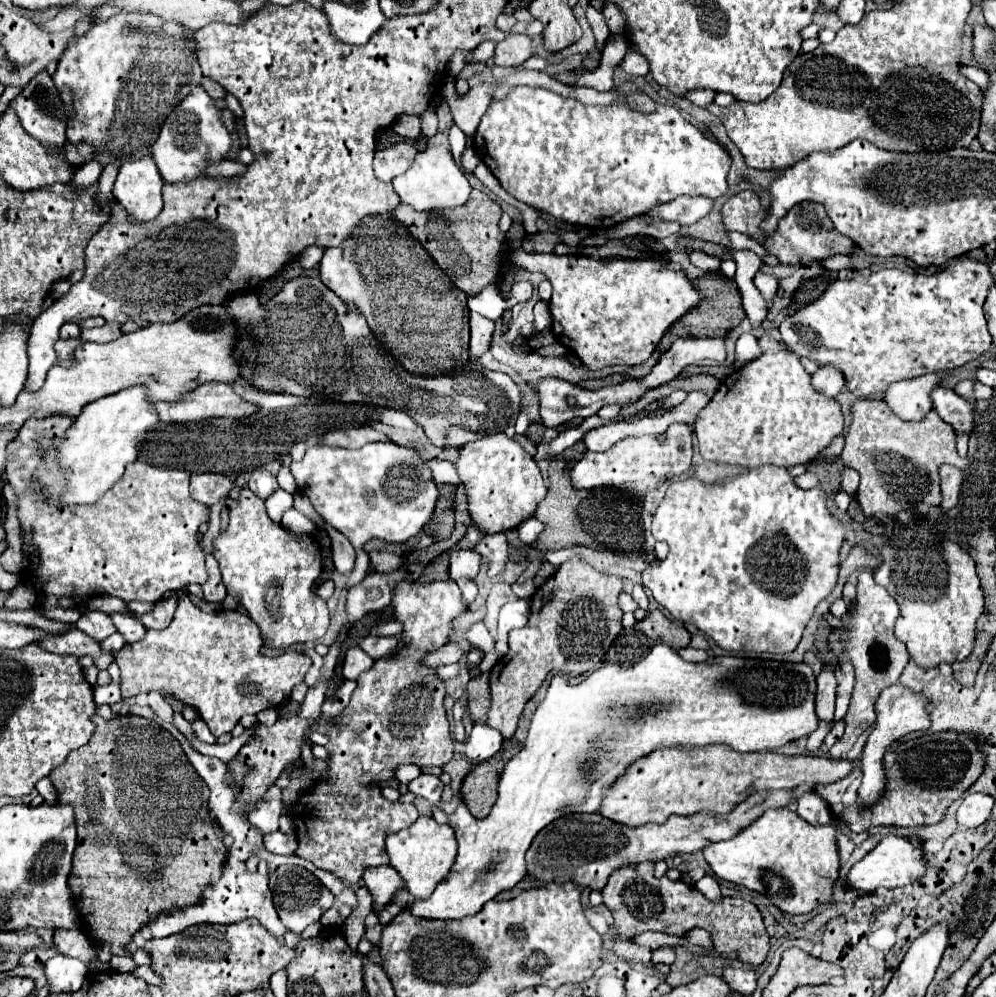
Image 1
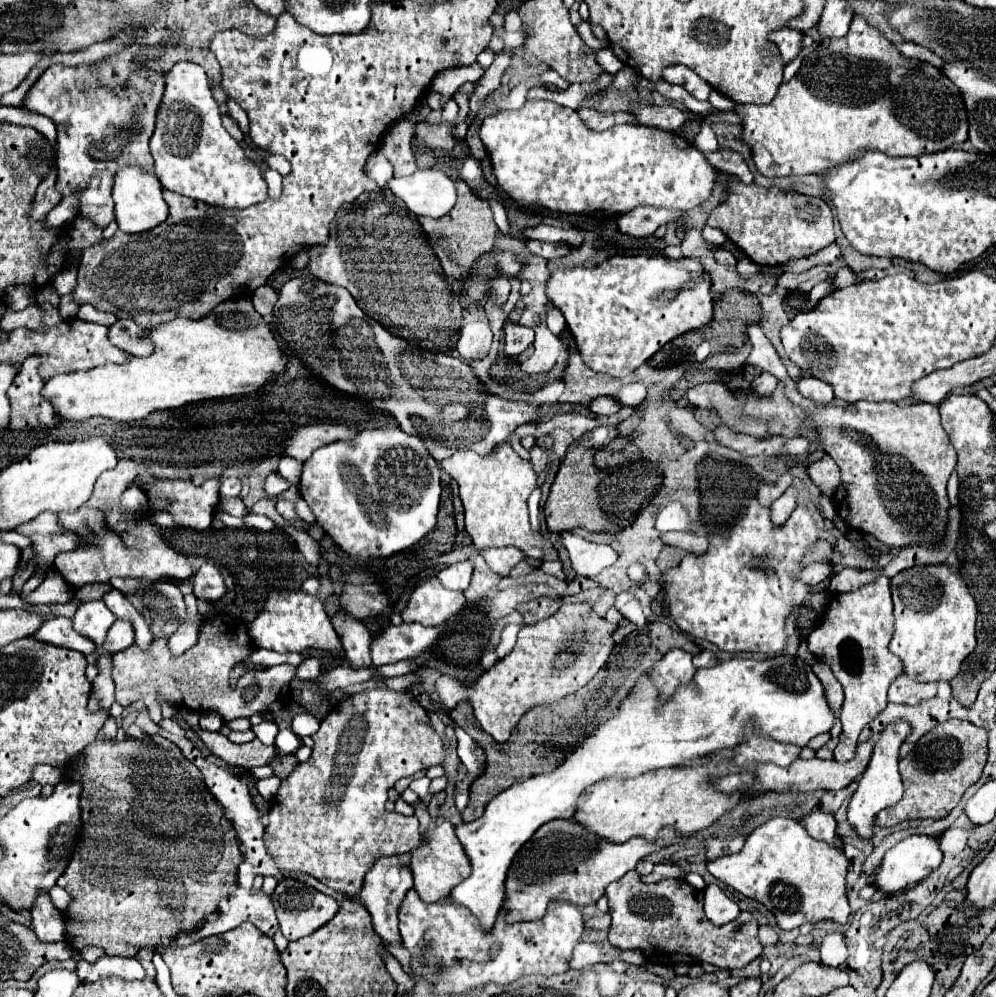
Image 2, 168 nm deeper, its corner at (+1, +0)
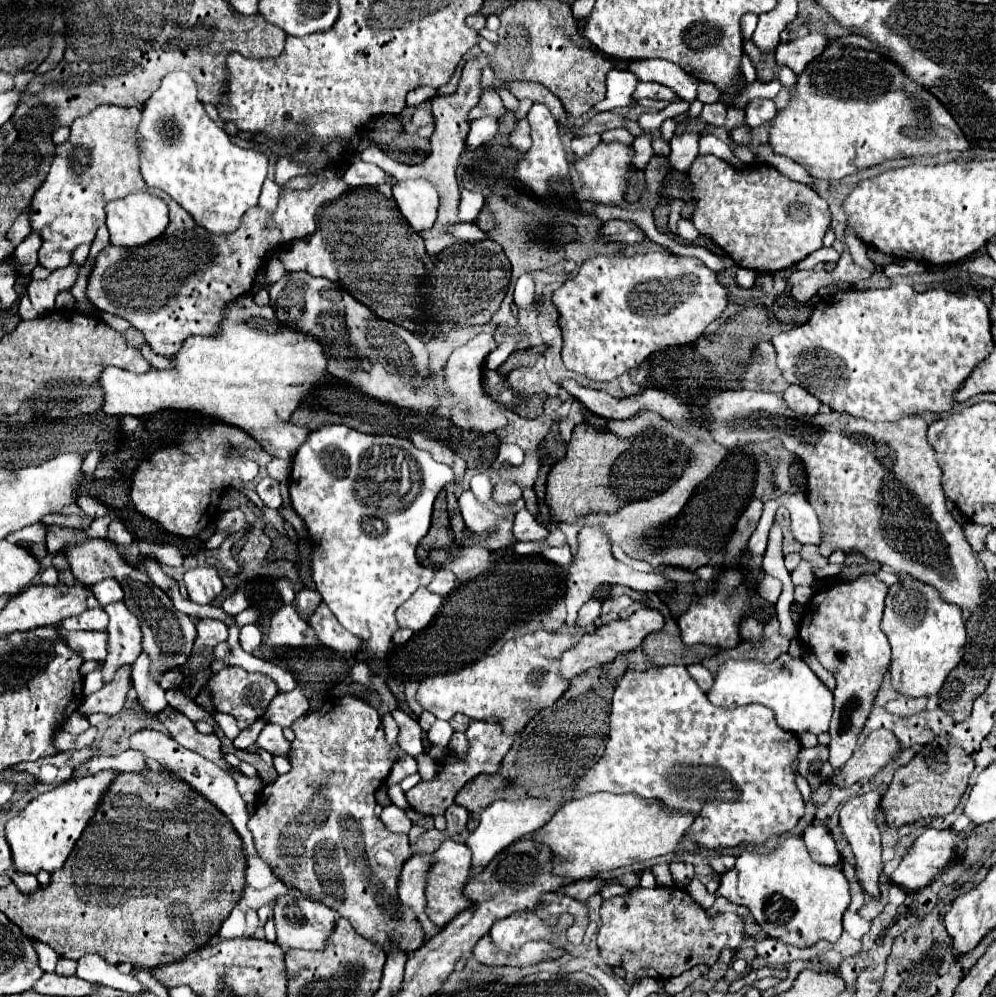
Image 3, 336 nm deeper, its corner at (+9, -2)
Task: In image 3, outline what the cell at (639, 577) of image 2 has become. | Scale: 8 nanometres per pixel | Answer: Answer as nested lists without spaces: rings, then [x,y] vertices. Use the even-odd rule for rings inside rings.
[[[584,526],[580,530],[580,548],[578,548],[578,554],[570,566],[570,572],[568,572],[568,578],[566,578],[566,594],[564,594],[564,602],[566,602],[566,608],[568,608],[568,618],[566,622],[572,626],[576,622],[576,614],[578,614],[578,608],[588,600],[592,598],[592,590],[594,586],[598,586],[600,582],[608,582],[608,584],[622,584],[622,586],[628,586],[640,594],[648,594],[648,592],[664,592],[668,594],[670,592],[670,578],[664,576],[664,574],[654,574],[654,572],[636,572],[634,568],[626,566],[624,562],[618,562],[612,554],[610,554],[610,542],[608,538],[604,536],[602,528],[598,526]]]

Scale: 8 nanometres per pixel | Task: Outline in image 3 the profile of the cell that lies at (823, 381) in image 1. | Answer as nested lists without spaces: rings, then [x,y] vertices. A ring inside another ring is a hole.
[[[792,384],[786,388],[784,392],[784,400],[786,404],[790,404],[790,408],[794,408],[796,412],[808,412],[808,414],[816,414],[820,408],[820,400],[816,396],[812,396],[810,392],[806,392],[804,388]]]

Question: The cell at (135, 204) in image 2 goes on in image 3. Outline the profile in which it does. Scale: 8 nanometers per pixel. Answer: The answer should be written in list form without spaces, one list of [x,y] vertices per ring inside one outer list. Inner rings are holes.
[[[142,190],[118,200],[110,200],[110,204],[106,204],[106,216],[108,216],[106,226],[110,230],[110,242],[114,246],[132,248],[142,246],[146,244],[146,240],[154,240],[154,236],[160,236],[164,232],[168,224],[168,206],[160,198]]]

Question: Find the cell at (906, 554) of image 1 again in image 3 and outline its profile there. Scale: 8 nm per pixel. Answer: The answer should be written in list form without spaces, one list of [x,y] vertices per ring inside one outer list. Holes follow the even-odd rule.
[[[904,576],[888,588],[882,630],[892,646],[892,662],[888,668],[892,686],[896,692],[912,698],[936,694],[948,672],[954,670],[964,656],[966,626],[962,610],[954,604],[946,604],[934,586],[912,576]]]

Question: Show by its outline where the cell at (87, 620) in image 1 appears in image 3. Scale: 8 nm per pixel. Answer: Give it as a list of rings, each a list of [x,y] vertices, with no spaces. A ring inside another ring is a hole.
[[[88,608],[80,616],[72,616],[62,622],[66,630],[94,630],[94,632],[102,632],[106,624],[108,616],[102,608]]]

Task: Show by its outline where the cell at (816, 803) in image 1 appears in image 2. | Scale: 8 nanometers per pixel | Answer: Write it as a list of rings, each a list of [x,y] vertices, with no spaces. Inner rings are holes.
[[[818,808],[816,812],[810,812],[802,818],[802,824],[806,828],[806,832],[814,838],[814,840],[822,840],[828,842],[830,846],[836,844],[836,820],[830,812],[826,812],[824,808]]]

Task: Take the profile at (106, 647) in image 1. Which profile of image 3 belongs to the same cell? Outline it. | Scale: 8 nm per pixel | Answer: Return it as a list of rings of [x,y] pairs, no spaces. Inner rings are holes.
[[[124,602],[110,604],[104,608],[110,616],[108,632],[108,658],[104,666],[104,682],[114,676],[114,672],[122,664],[132,664],[142,652],[140,640],[142,632],[138,626],[138,618],[124,606]]]

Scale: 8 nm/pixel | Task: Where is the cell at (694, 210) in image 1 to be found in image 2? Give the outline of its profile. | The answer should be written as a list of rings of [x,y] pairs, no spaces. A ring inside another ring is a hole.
[[[640,206],[640,208],[634,208],[626,214],[622,214],[618,218],[618,226],[620,226],[620,232],[624,232],[628,236],[648,238],[656,232],[658,226],[662,226],[670,220],[678,220],[680,216],[682,216],[682,212],[654,208],[654,206]]]

